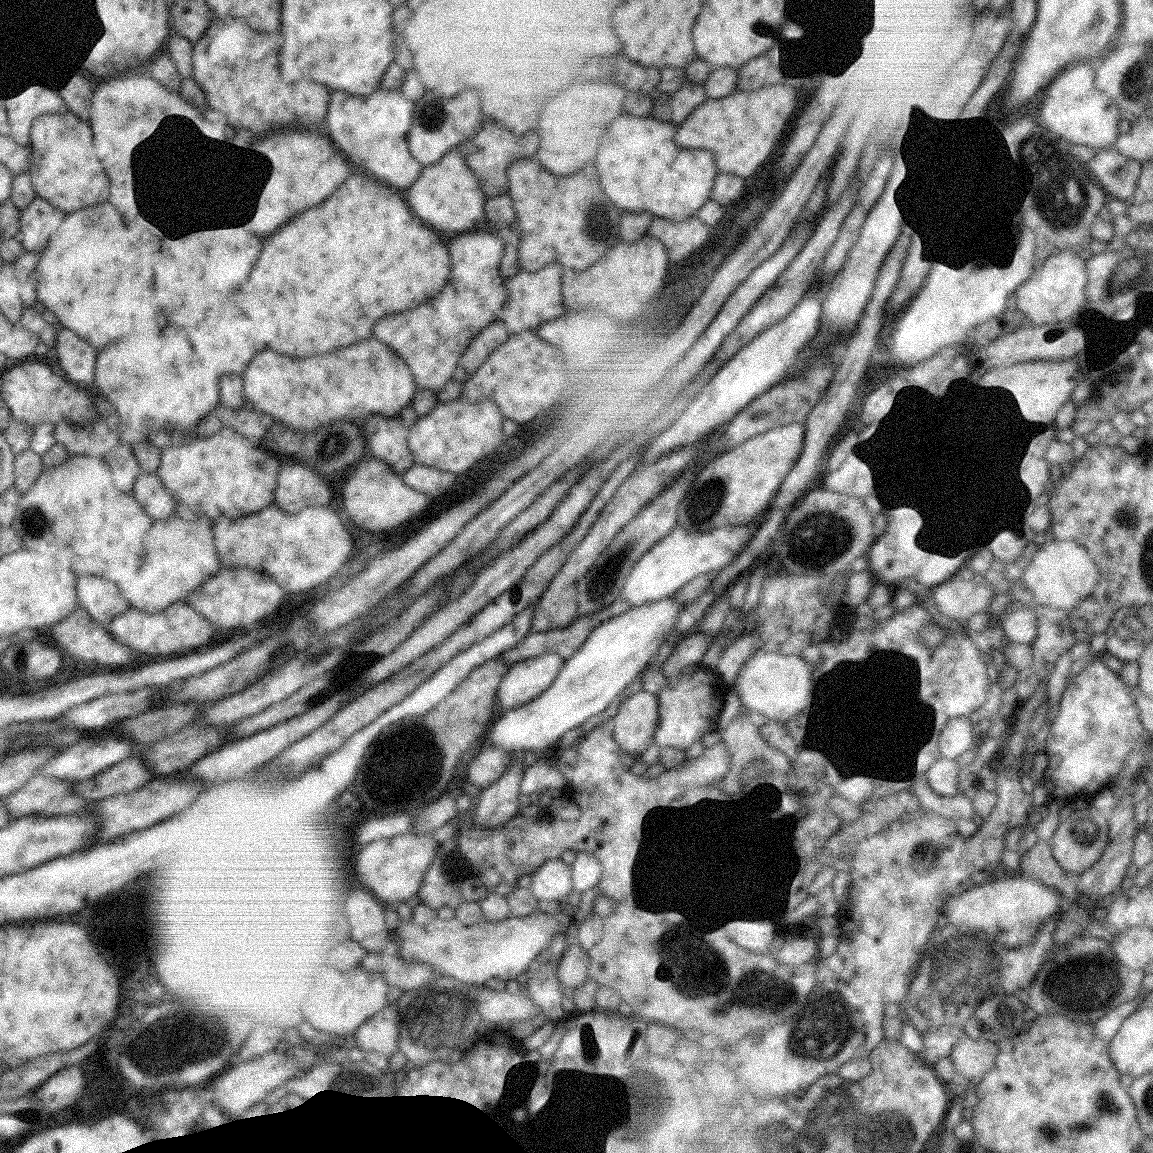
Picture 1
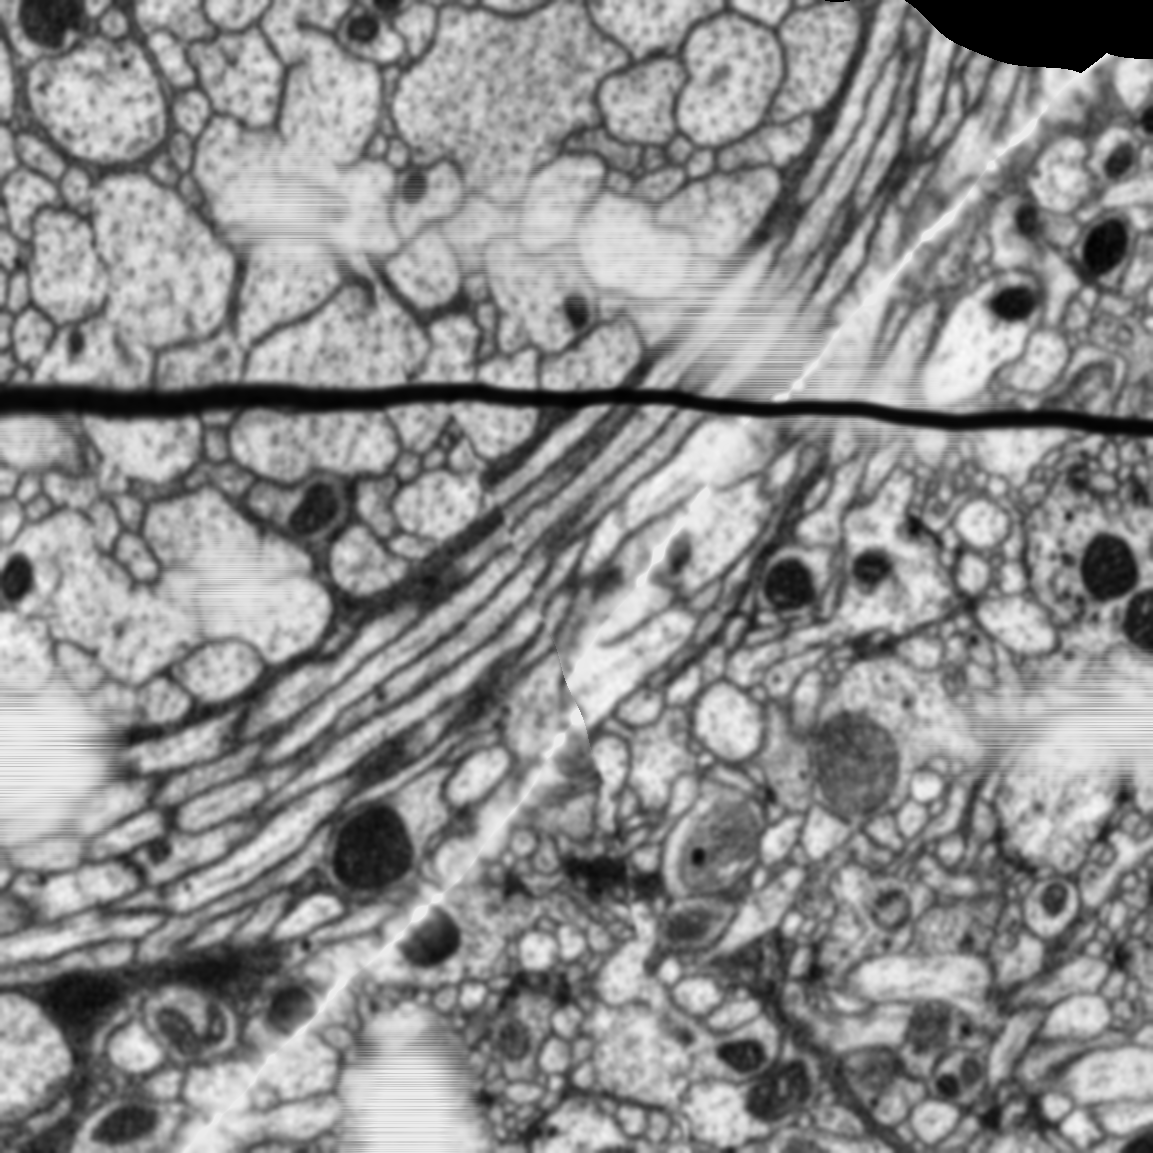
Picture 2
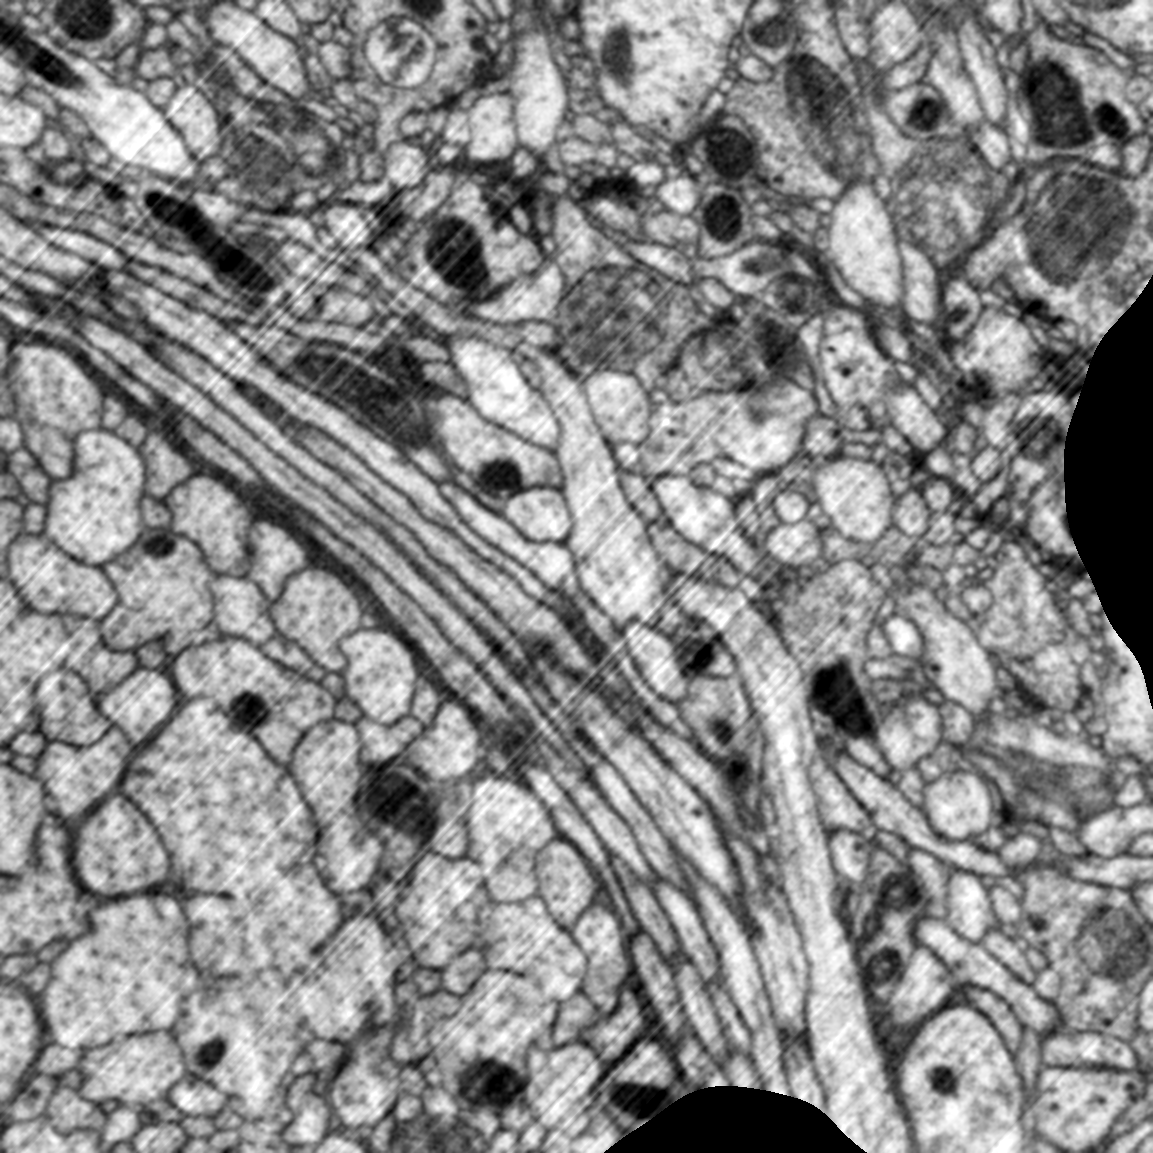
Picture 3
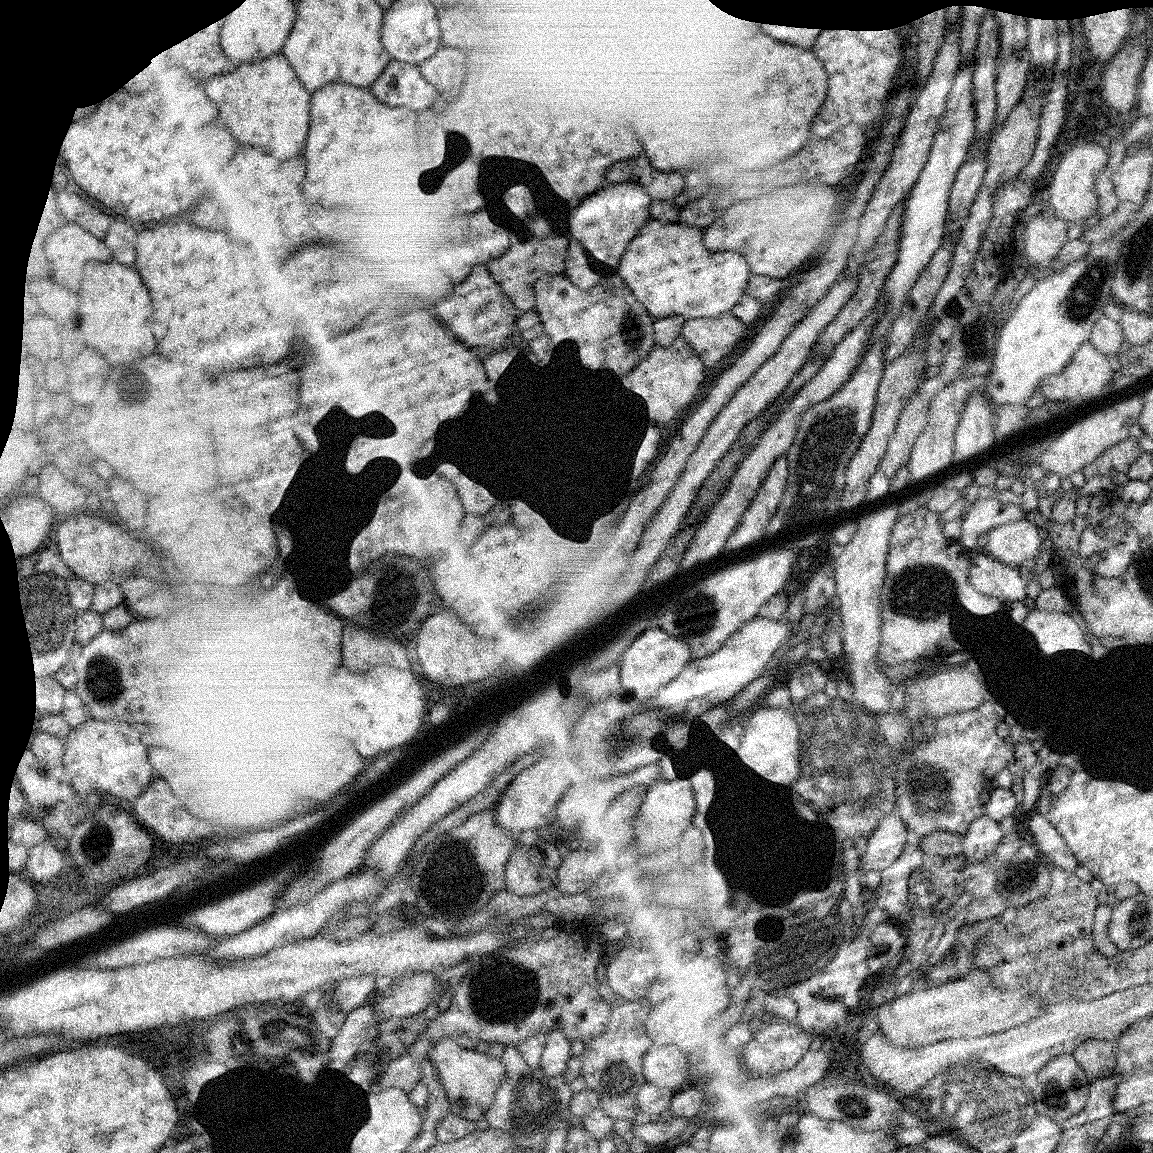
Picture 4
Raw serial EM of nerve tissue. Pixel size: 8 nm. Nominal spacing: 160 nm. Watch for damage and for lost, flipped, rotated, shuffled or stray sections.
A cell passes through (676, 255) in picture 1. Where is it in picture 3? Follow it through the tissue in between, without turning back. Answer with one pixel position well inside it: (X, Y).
(165, 464)

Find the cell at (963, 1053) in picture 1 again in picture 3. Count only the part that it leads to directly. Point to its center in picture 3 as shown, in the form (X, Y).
(992, 141)

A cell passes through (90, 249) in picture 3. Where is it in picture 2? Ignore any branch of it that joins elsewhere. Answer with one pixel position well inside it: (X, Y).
(954, 110)

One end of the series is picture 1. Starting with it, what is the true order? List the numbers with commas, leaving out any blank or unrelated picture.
1, 2, 4, 3

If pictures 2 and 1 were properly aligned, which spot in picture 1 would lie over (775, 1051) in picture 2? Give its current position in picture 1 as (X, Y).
(807, 997)

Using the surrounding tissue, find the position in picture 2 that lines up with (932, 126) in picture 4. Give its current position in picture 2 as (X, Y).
(888, 114)

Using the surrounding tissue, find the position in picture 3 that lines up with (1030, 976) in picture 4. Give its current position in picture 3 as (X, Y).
(820, 136)

